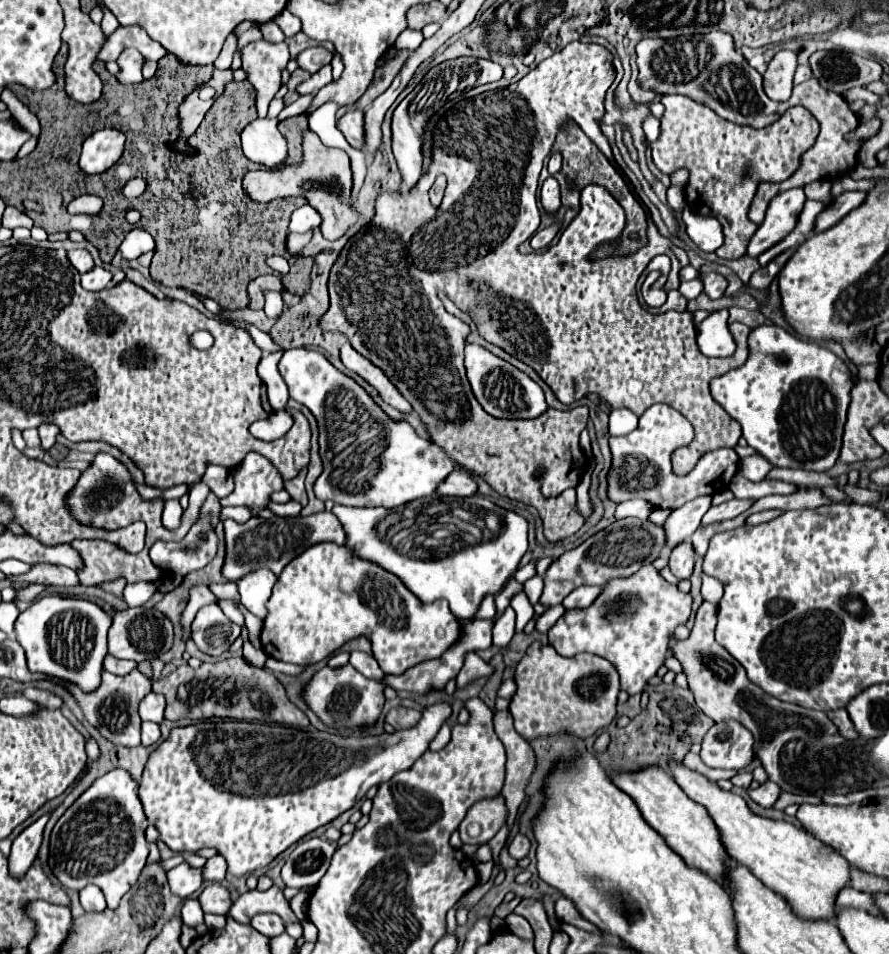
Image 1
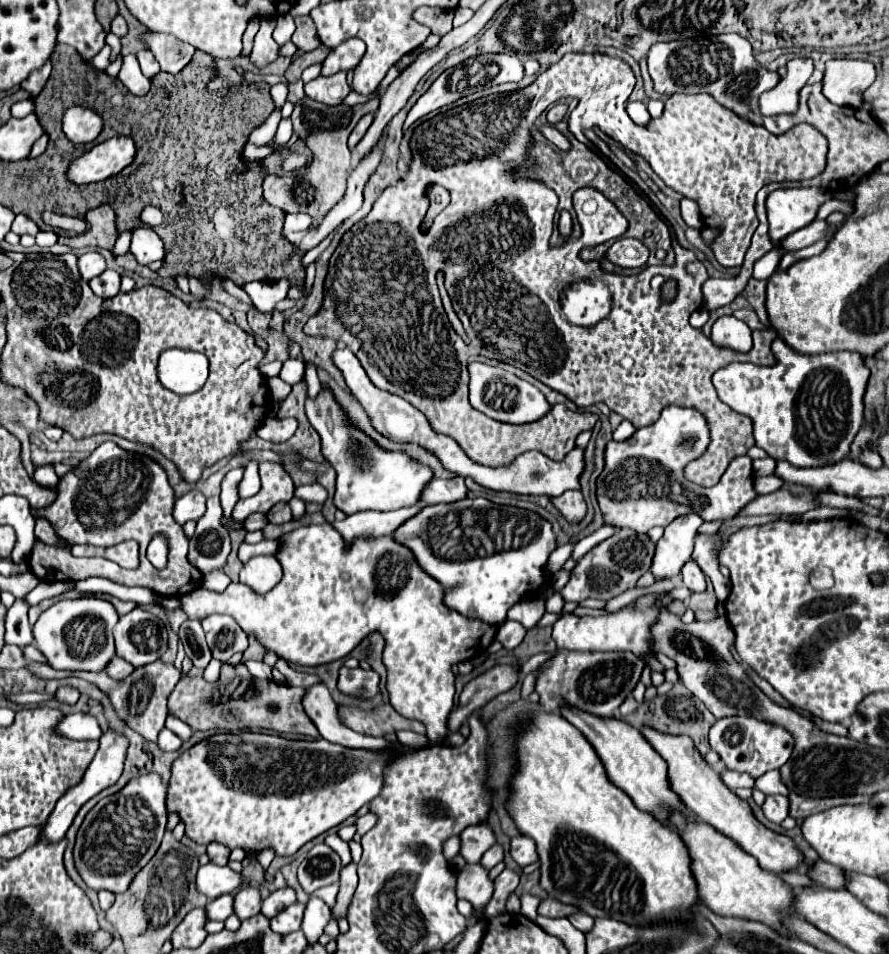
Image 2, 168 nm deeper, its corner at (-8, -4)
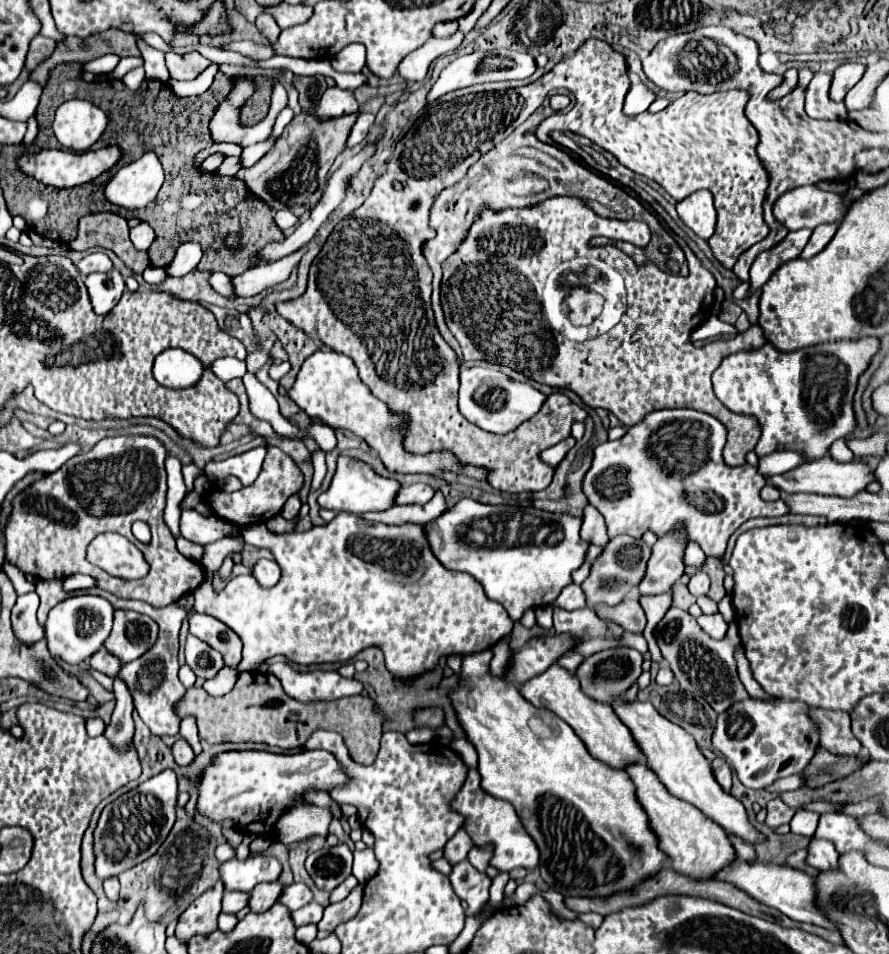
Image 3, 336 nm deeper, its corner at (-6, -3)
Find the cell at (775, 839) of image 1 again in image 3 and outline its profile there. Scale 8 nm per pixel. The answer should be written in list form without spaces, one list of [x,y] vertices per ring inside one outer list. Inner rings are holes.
[[[619,696],[619,698],[615,698],[611,708],[619,716],[619,720],[629,728],[629,732],[633,734],[641,754],[645,756],[645,764],[659,776],[659,780],[667,786],[667,790],[673,796],[683,798],[689,804],[697,806],[707,818],[711,818],[713,822],[717,822],[725,830],[737,834],[739,838],[747,840],[749,844],[763,842],[763,836],[749,824],[743,804],[737,798],[733,798],[731,794],[723,792],[723,788],[715,782],[715,778],[711,774],[709,760],[701,754],[701,750],[691,734],[687,734],[681,726],[663,718],[653,708],[651,702],[637,702],[637,700],[625,702],[623,696]]]

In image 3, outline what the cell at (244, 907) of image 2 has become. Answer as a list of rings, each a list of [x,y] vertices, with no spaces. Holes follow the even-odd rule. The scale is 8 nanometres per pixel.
[[[269,882],[269,884],[259,884],[249,898],[249,908],[253,912],[265,912],[269,910],[281,896],[283,892],[283,884],[281,882]]]

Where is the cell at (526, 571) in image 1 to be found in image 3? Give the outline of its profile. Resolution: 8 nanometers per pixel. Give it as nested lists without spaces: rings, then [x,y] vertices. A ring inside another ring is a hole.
[[[587,504],[585,510],[583,510],[581,538],[587,540],[587,542],[591,542],[591,544],[597,544],[597,546],[605,546],[605,542],[609,542],[605,520],[601,518],[601,514],[591,504]]]

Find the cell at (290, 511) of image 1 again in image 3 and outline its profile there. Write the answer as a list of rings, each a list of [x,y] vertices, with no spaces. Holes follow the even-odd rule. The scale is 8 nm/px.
[[[319,449],[318,451],[314,452],[311,456],[311,460],[313,463],[314,474],[311,482],[310,493],[314,492],[321,486],[327,472],[324,451]]]

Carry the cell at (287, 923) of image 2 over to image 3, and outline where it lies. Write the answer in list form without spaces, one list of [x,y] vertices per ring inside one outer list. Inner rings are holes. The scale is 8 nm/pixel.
[[[309,902],[307,906],[299,908],[293,912],[293,920],[295,920],[295,926],[303,926],[303,924],[317,924],[321,918],[323,918],[323,906],[317,904],[317,902]]]

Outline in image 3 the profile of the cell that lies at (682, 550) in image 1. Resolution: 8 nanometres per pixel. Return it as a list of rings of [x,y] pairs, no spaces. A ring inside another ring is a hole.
[[[697,572],[691,580],[689,580],[689,592],[693,596],[705,596],[709,592],[709,576],[705,572]]]

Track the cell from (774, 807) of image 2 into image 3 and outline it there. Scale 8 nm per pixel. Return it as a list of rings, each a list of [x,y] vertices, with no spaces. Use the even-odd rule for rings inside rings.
[[[775,798],[767,804],[767,826],[769,828],[777,828],[781,824],[789,824],[793,818],[795,810],[791,806],[787,806],[781,798]]]

